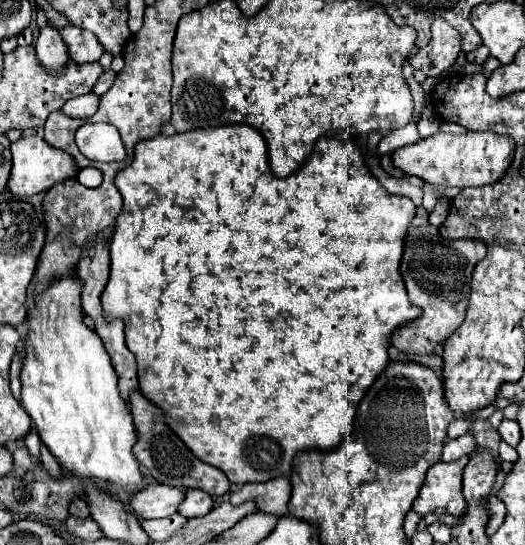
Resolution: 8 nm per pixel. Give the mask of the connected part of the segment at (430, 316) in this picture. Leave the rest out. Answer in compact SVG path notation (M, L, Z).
M432 224L428 226L410 226L404 238L404 254L402 254L402 262L400 262L400 272L408 290L408 298L412 304L422 308L422 314L418 318L414 318L412 322L404 322L398 326L398 330L394 330L392 334L392 344L398 350L404 352L432 352L438 344L444 344L444 340L454 334L454 330L464 322L464 314L466 314L466 306L468 306L468 294L470 294L470 276L474 266L486 256L486 246L480 240L446 240L440 236L440 230Z

